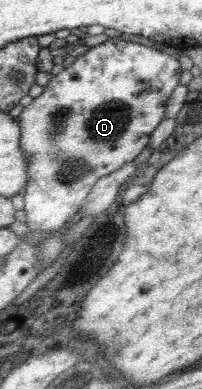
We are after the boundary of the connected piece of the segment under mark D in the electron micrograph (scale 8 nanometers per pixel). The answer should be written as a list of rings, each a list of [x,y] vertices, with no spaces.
[[[114,37],[114,39],[108,39],[105,43],[100,43],[100,45],[89,47],[84,53],[77,55],[72,64],[64,67],[60,73],[50,78],[46,86],[43,87],[42,93],[35,97],[26,107],[23,107],[18,118],[16,118],[20,128],[20,150],[26,154],[25,174],[27,182],[23,192],[23,211],[26,216],[26,220],[23,223],[28,228],[26,234],[58,230],[67,221],[74,220],[93,183],[100,177],[120,169],[120,166],[136,158],[142,149],[148,145],[149,135],[152,130],[163,120],[165,103],[172,90],[179,84],[181,72],[182,69],[179,67],[178,58],[174,57],[174,55],[166,54],[153,47],[132,43],[132,41],[124,41],[120,37]]]

